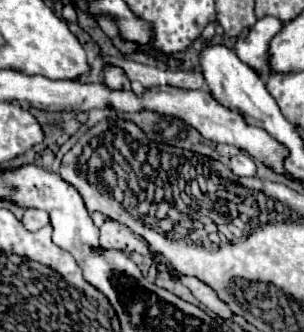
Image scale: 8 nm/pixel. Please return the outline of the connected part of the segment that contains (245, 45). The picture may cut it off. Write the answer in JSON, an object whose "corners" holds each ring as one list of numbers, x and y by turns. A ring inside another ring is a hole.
{"corners":[[266,16,266,18,260,18,254,26,248,26,248,30,242,30,234,46,238,58,246,62,250,68,268,76,270,74,266,66,268,42,272,40,272,36,276,36,282,30,282,26,284,24,278,18]]}

